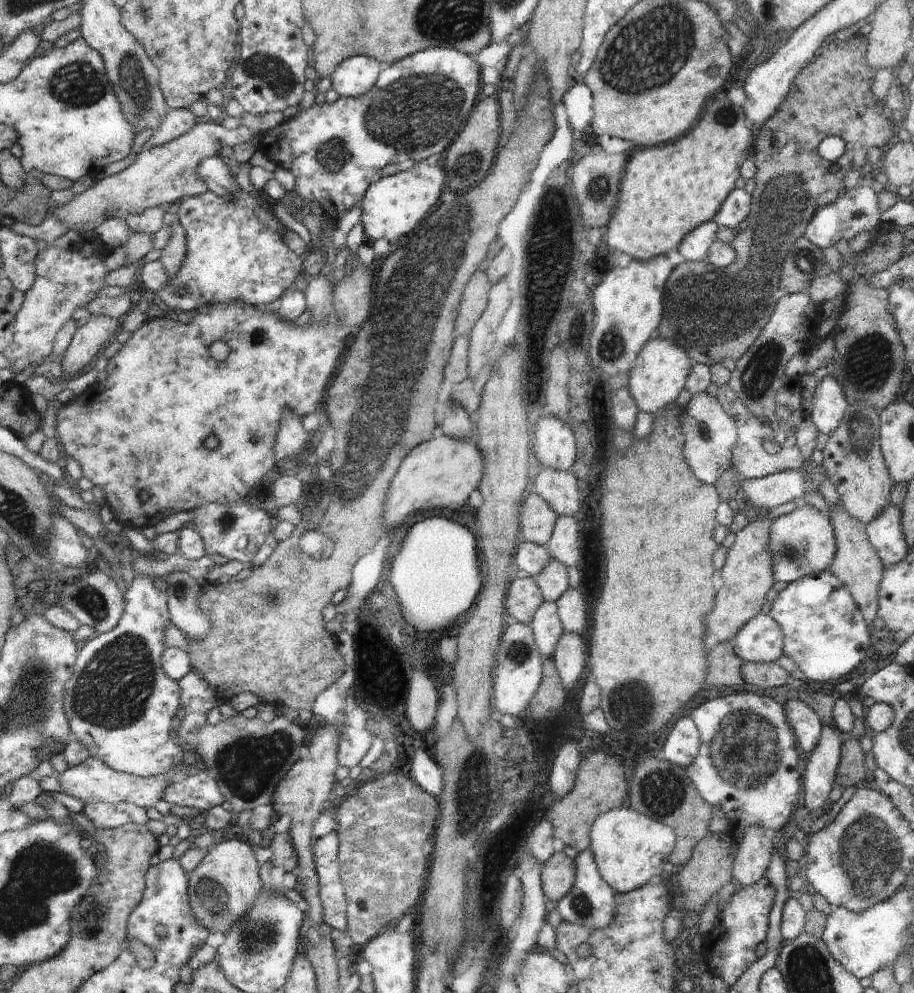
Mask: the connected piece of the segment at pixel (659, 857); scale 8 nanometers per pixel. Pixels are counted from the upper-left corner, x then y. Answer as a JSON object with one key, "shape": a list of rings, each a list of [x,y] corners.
{"shape":[[[617,807],[601,814],[592,825],[590,831],[591,845],[595,863],[600,876],[615,890],[616,893],[629,893],[660,878],[663,866],[670,853],[675,849],[675,832],[665,824],[655,821],[645,814],[635,811],[632,807]]]}

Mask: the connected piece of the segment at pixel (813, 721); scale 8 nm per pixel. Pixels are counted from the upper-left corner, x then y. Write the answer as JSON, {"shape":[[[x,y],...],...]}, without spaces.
{"shape":[[[794,698],[788,699],[783,707],[797,744],[804,752],[812,752],[821,735],[820,717],[805,702],[794,700]]]}

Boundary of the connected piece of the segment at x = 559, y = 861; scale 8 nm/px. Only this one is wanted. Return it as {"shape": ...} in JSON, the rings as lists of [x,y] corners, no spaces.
{"shape":[[[562,851],[555,852],[541,870],[544,892],[550,905],[566,896],[575,881],[575,862]]]}

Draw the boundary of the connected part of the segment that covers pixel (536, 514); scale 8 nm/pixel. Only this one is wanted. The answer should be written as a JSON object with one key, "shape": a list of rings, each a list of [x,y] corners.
{"shape":[[[530,493],[526,496],[520,510],[520,532],[522,540],[543,546],[551,537],[557,514],[536,493]]]}

